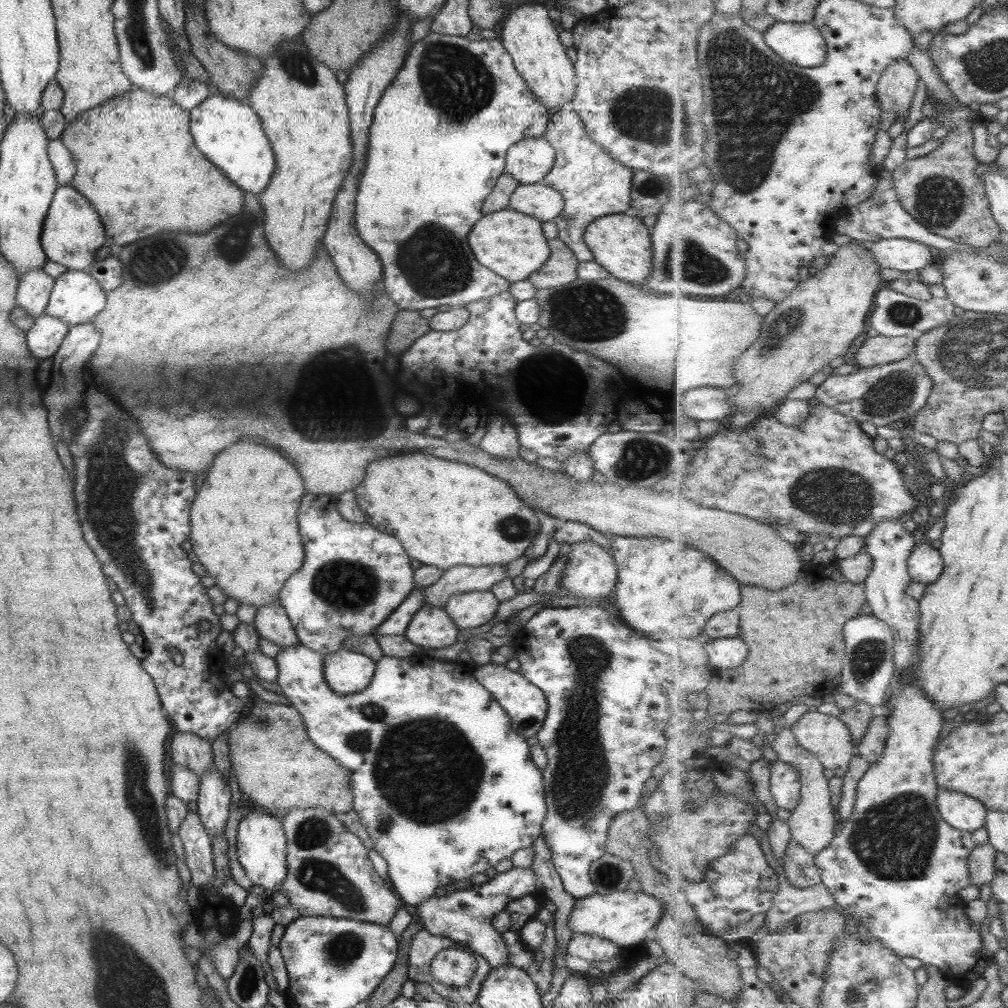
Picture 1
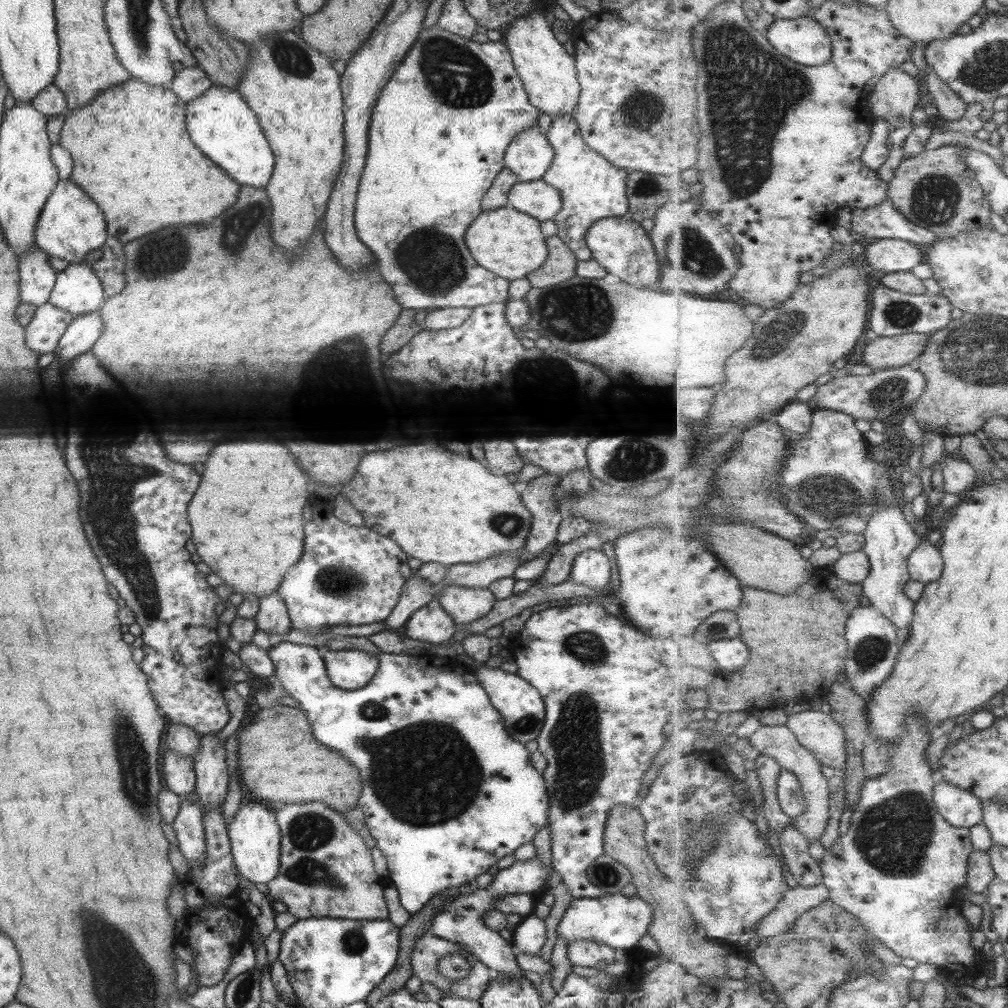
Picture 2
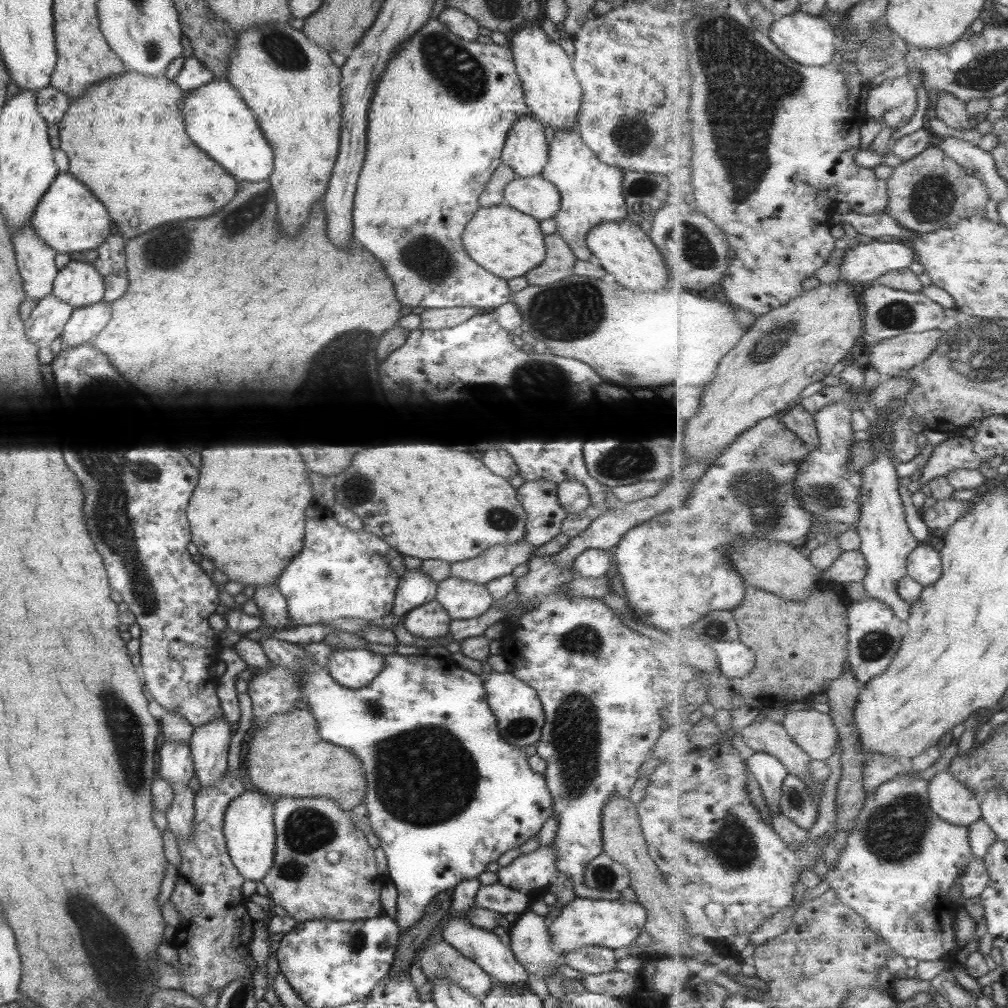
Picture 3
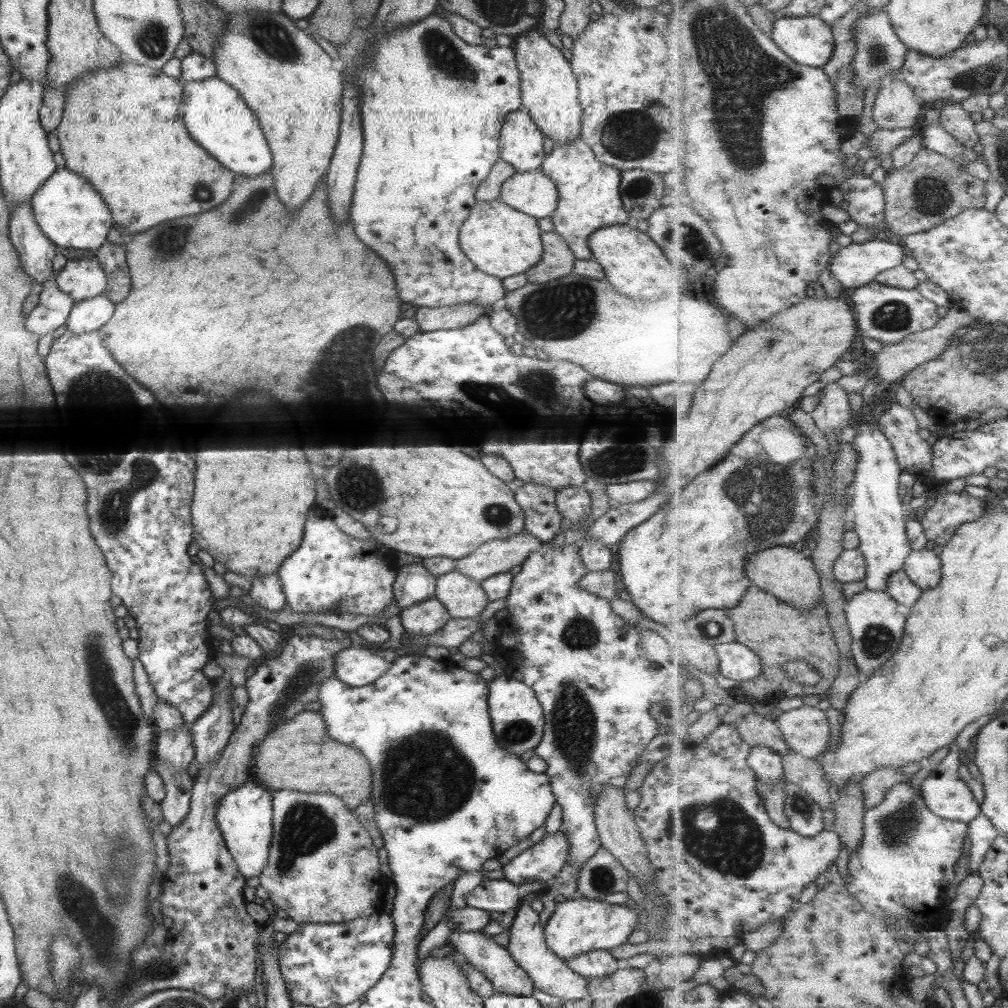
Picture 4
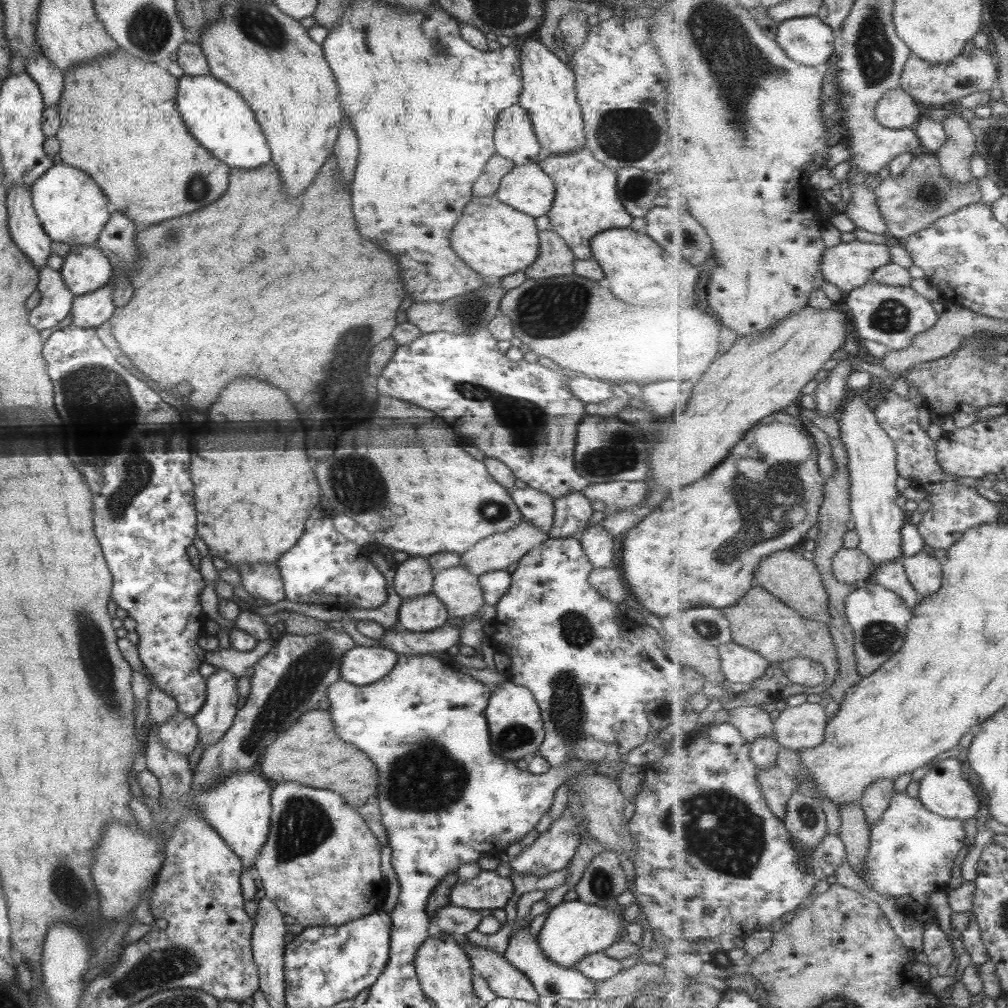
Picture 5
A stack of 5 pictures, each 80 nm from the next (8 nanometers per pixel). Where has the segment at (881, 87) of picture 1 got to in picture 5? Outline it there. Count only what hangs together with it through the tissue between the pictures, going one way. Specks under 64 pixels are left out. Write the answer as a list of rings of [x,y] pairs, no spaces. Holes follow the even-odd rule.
[[[902,86],[890,90],[875,109],[879,124],[893,130],[915,128],[925,108]]]

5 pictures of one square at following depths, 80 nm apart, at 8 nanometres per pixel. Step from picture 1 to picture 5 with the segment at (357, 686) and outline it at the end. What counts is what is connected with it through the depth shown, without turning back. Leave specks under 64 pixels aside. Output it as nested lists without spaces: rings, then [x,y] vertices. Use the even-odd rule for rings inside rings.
[[[355,645],[340,659],[340,678],[355,686],[365,686],[383,678],[397,662],[398,656],[394,651]]]

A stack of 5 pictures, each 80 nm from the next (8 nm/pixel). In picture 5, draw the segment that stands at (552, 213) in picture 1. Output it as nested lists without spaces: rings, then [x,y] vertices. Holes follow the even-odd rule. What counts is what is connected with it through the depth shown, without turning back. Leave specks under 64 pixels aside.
[[[527,163],[525,165],[514,165],[513,170],[503,176],[499,188],[493,196],[499,202],[521,213],[537,218],[537,216],[545,215],[552,205],[554,191],[553,182],[547,177],[547,174],[544,174],[535,163]]]

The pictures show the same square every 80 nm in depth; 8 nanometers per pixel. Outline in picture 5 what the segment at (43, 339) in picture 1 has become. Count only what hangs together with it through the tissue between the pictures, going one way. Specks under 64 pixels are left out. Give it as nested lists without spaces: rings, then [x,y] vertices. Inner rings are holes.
[[[48,265],[40,268],[36,289],[42,297],[40,303],[29,311],[29,324],[38,331],[54,328],[70,312],[74,296],[62,281],[60,272]]]

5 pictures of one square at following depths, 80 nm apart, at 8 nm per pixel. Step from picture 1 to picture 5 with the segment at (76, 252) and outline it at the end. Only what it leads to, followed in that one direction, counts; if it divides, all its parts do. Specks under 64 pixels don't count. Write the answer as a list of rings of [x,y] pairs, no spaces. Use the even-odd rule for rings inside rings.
[[[62,161],[56,162],[41,174],[41,178],[33,181],[29,189],[33,210],[50,241],[69,246],[91,246],[97,242],[98,232],[107,222],[111,205],[87,174]]]

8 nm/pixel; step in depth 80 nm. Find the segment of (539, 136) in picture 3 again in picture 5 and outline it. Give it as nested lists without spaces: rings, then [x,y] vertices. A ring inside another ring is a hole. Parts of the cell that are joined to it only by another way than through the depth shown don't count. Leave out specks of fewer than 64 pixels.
[[[517,103],[497,114],[493,128],[493,149],[514,165],[535,163],[541,147],[535,139],[527,111]]]

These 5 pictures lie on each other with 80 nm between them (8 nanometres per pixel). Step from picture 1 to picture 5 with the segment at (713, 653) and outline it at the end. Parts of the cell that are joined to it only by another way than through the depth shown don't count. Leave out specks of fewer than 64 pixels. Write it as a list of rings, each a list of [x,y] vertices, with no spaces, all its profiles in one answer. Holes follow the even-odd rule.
[[[735,640],[721,644],[717,648],[727,681],[753,683],[769,669],[770,663],[761,654],[740,645]]]

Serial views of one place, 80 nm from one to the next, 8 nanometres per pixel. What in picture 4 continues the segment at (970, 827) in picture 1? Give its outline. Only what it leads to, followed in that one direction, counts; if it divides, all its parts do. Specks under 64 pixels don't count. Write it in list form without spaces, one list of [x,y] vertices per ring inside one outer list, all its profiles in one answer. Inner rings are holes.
[[[956,742],[948,746],[948,752],[945,757],[933,768],[930,774],[921,782],[919,790],[921,796],[925,799],[925,804],[929,810],[934,811],[936,815],[961,824],[969,824],[974,818],[982,813],[982,806],[975,800],[971,788],[959,778],[959,749]]]

